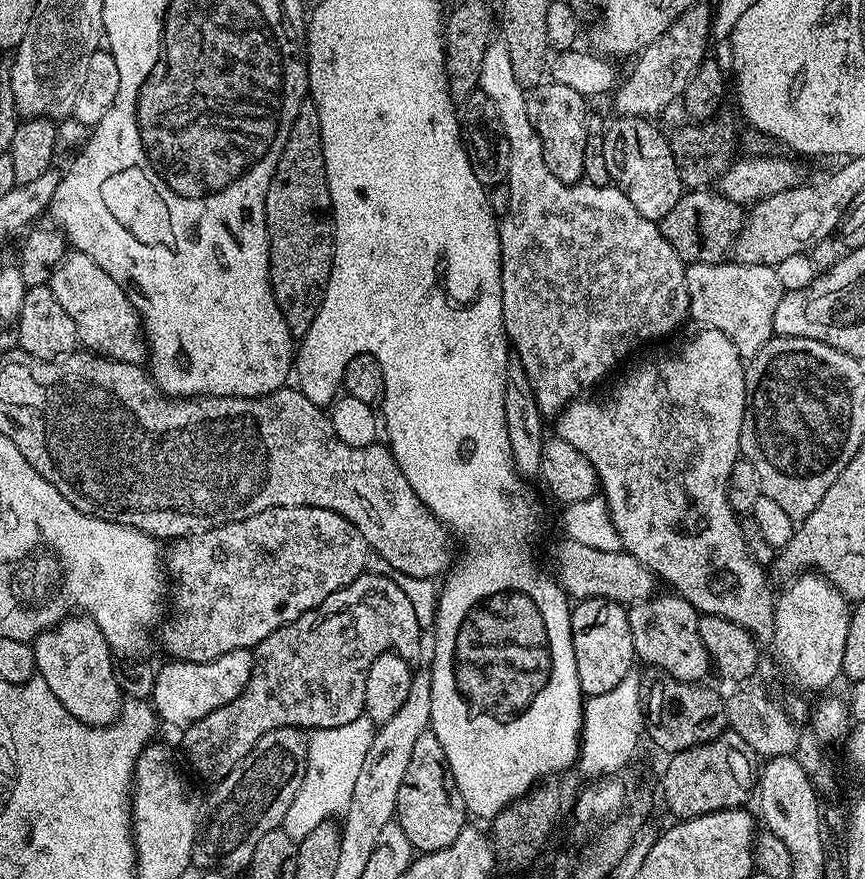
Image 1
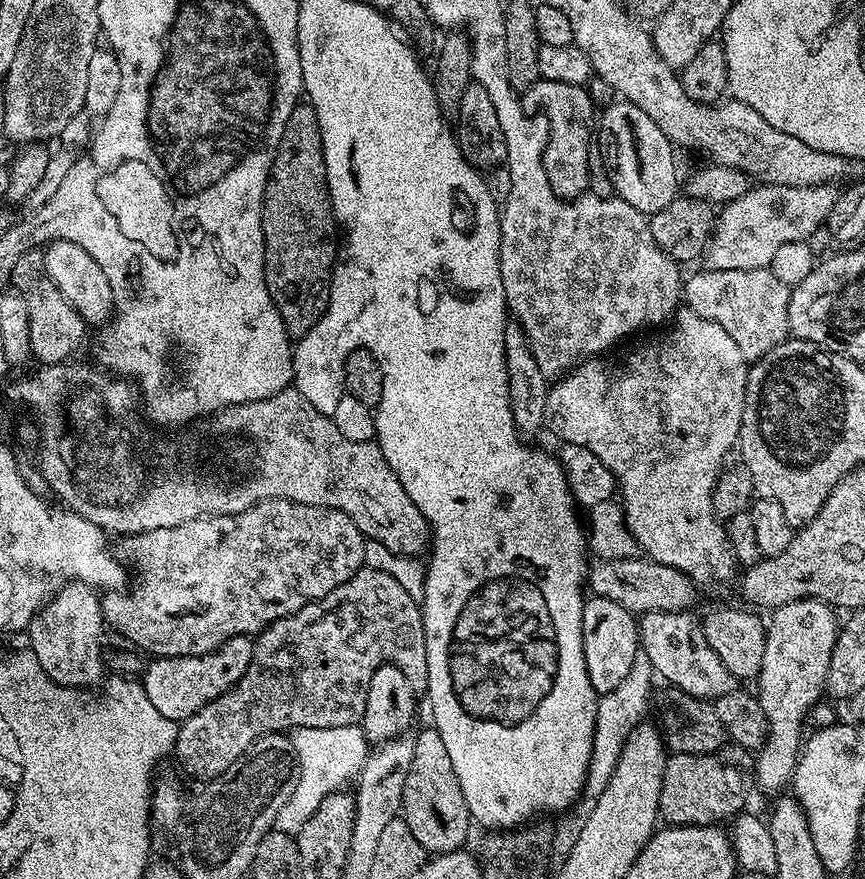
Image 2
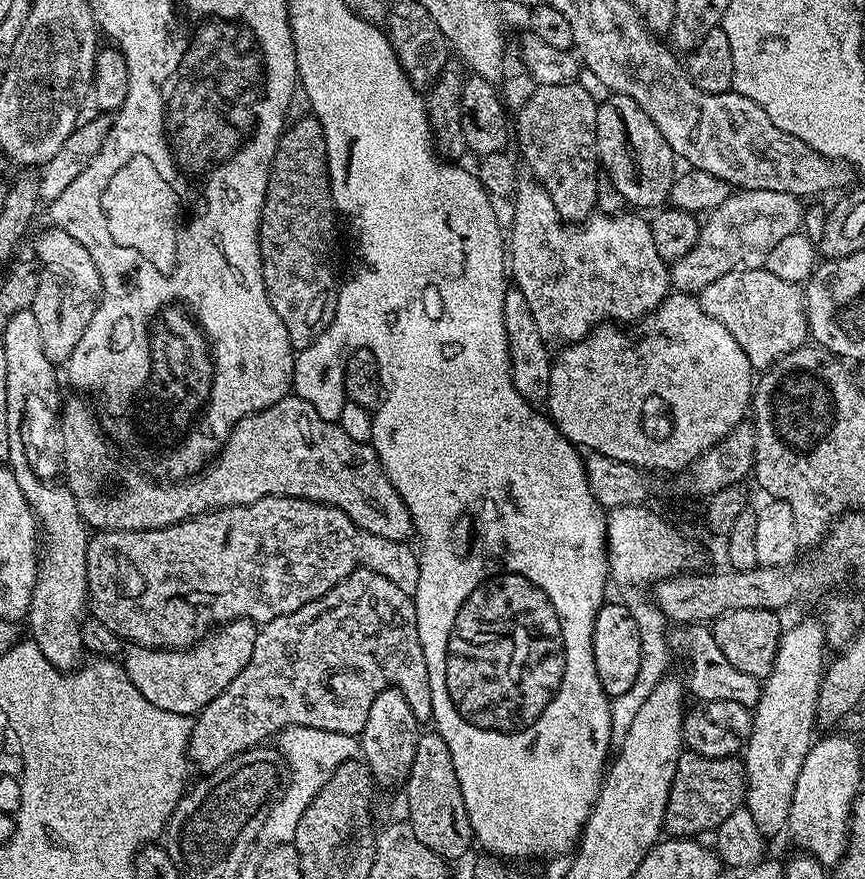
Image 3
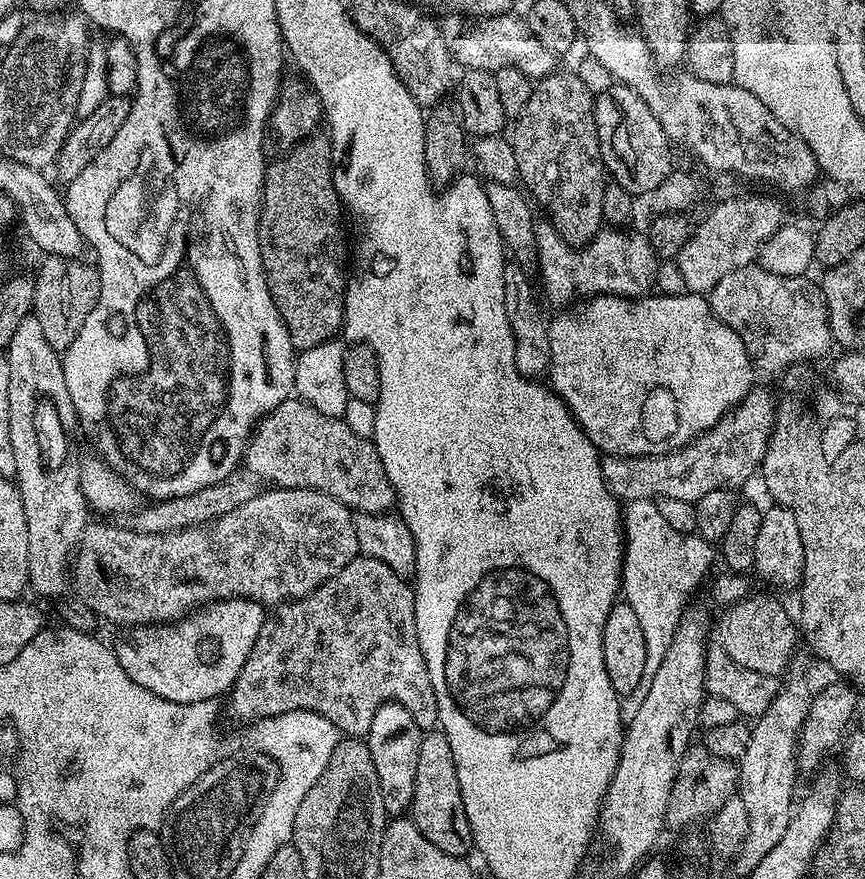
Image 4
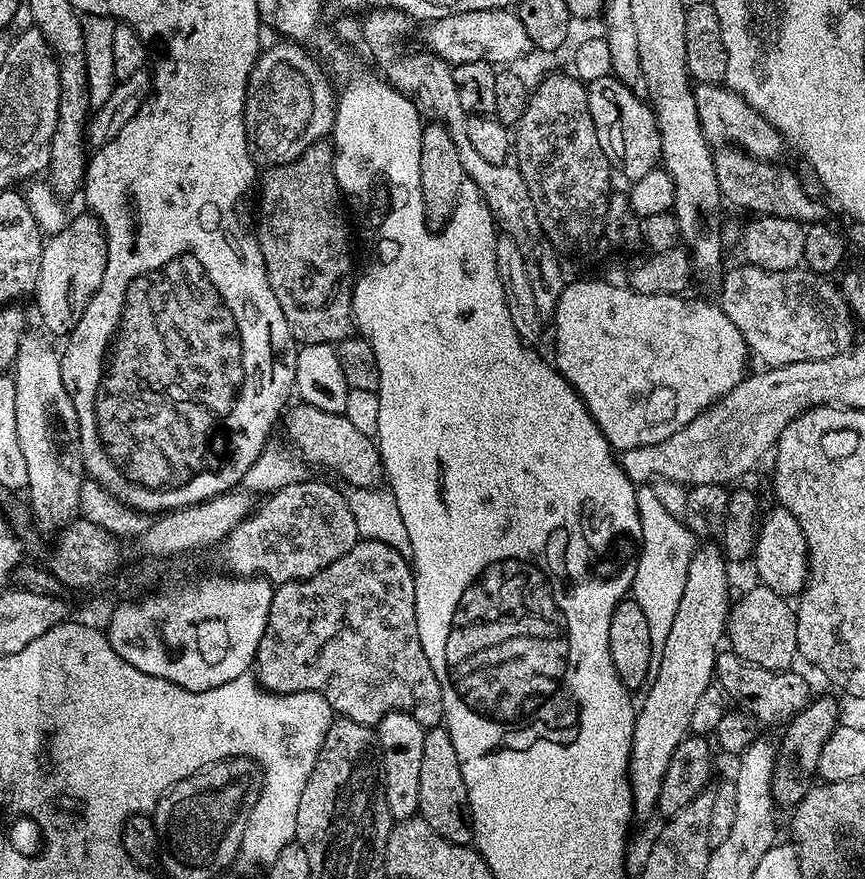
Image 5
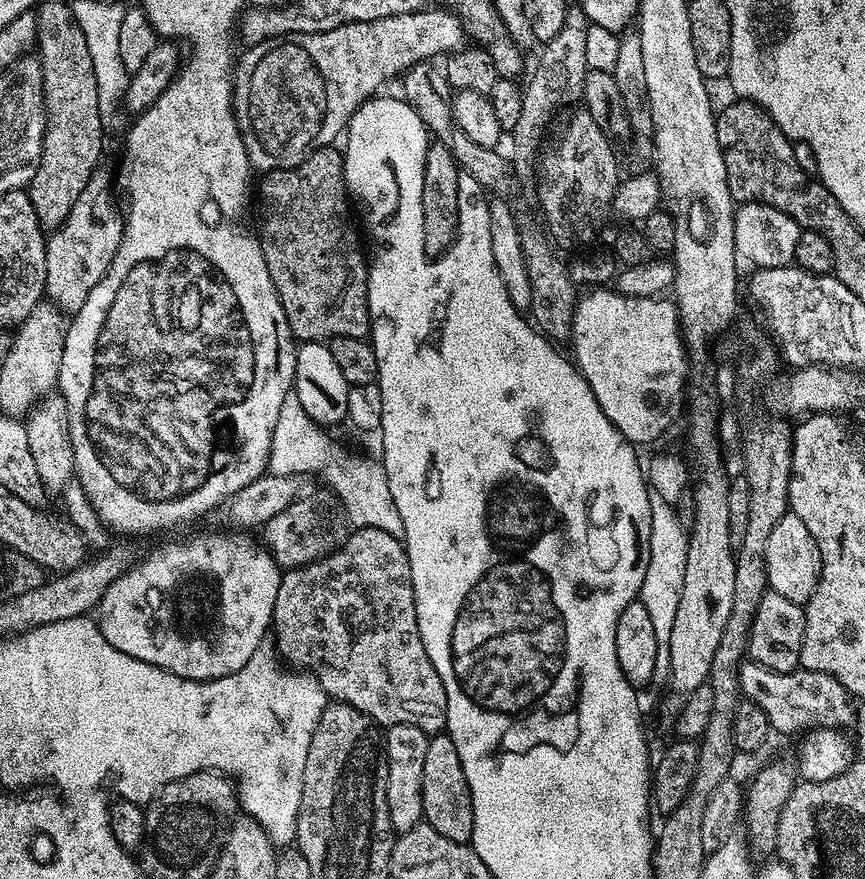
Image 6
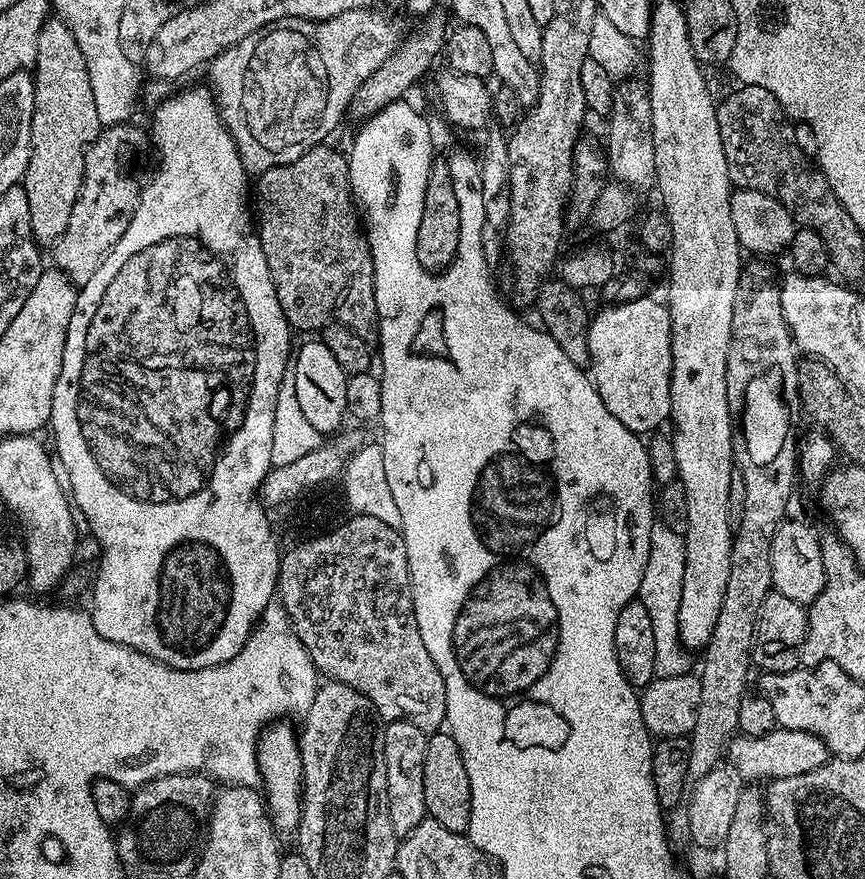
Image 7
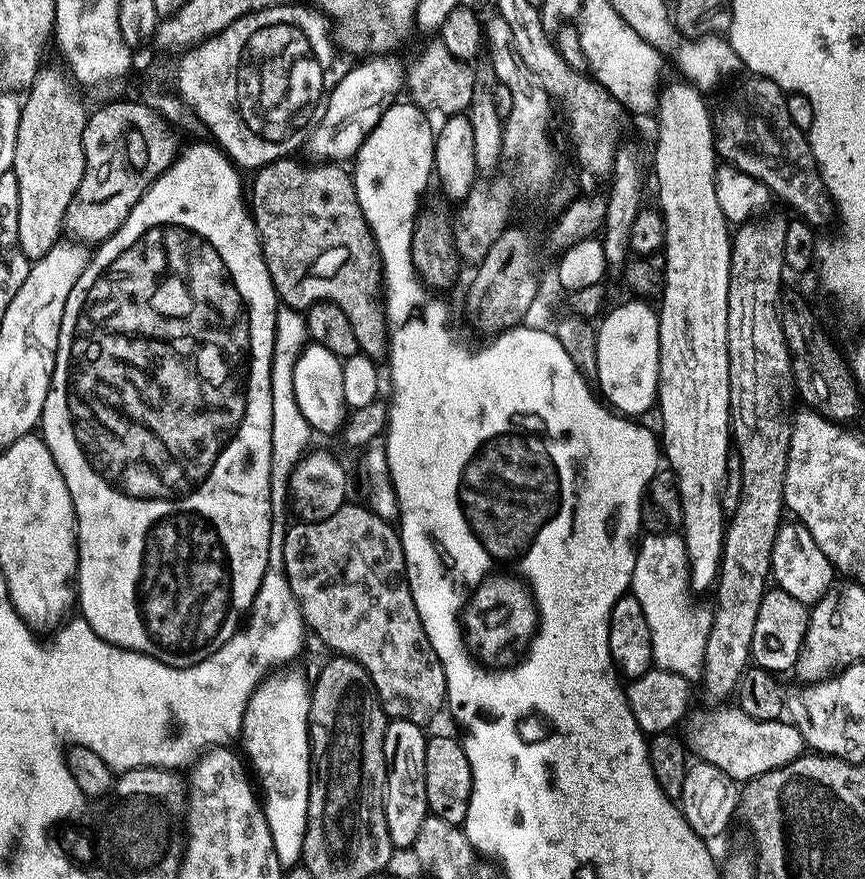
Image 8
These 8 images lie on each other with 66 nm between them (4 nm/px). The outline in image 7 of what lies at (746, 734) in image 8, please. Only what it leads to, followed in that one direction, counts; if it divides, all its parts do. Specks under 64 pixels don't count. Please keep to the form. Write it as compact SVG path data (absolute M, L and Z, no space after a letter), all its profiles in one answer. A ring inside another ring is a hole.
M781 727L767 732L765 736L743 734L733 736L726 756L731 767L735 768L740 777L748 782L760 782L756 780L768 782L781 780L794 774L806 774L810 770L818 770L830 759L828 748L814 734Z

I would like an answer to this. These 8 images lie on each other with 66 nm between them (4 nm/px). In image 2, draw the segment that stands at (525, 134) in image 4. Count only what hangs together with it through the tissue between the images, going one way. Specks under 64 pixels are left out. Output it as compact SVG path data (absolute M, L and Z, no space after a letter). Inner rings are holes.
M540 79L521 97L523 109L529 117L540 114L546 118L548 136L545 137L543 168L556 196L573 200L589 189L588 154L594 144L596 106L587 89L581 85Z

